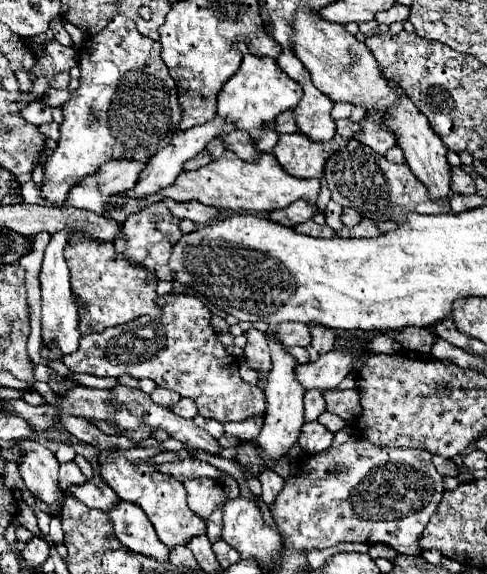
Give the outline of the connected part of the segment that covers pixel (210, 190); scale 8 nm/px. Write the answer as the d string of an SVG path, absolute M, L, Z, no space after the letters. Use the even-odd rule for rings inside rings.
M224 151L218 161L212 161L196 171L182 171L176 183L172 183L168 189L162 189L150 195L146 201L122 201L120 195L114 195L108 201L108 205L116 207L110 213L110 217L122 223L130 213L140 211L144 205L162 201L164 197L174 199L174 201L200 201L204 205L224 207L232 211L274 211L274 209L286 209L298 199L304 199L316 205L318 195L320 195L318 179L296 179L284 173L282 165L272 157L272 153L260 153L256 161L242 161L240 157L236 157L236 153Z

